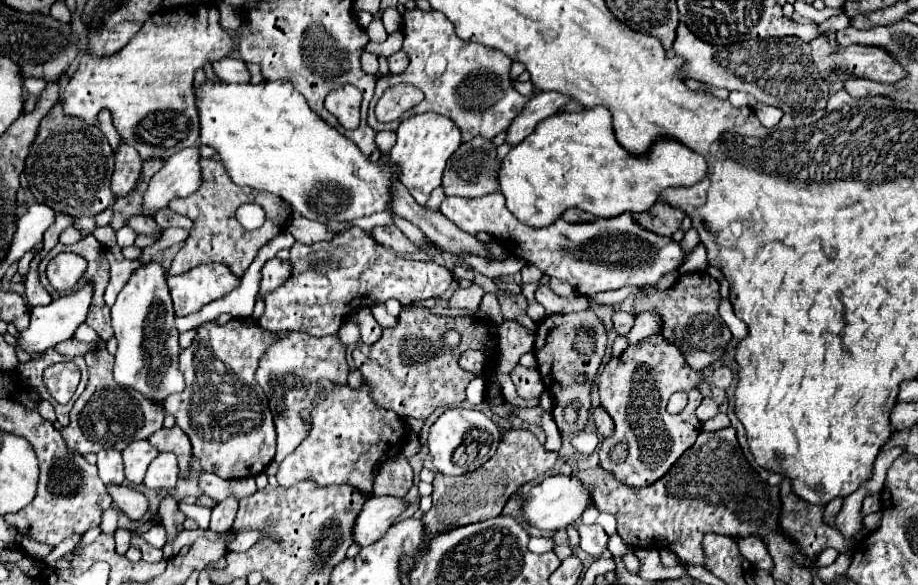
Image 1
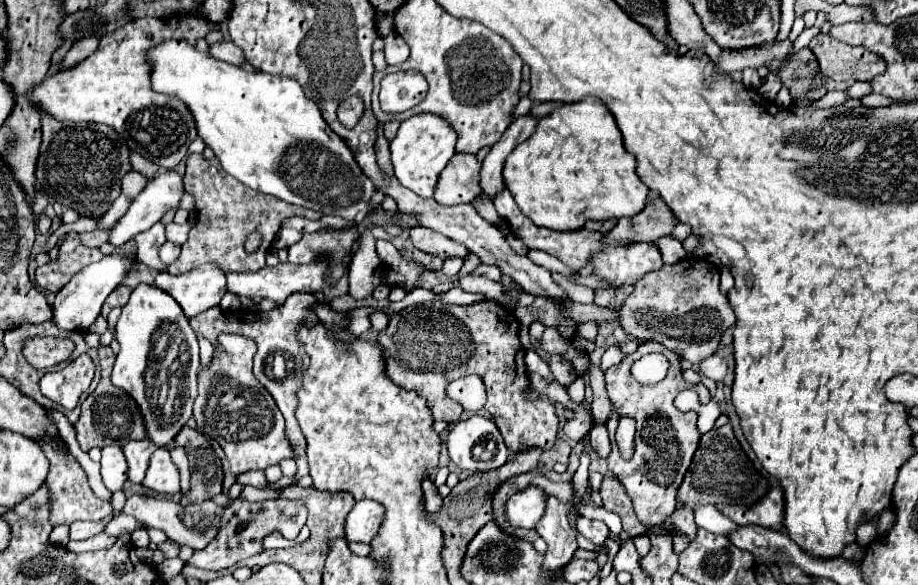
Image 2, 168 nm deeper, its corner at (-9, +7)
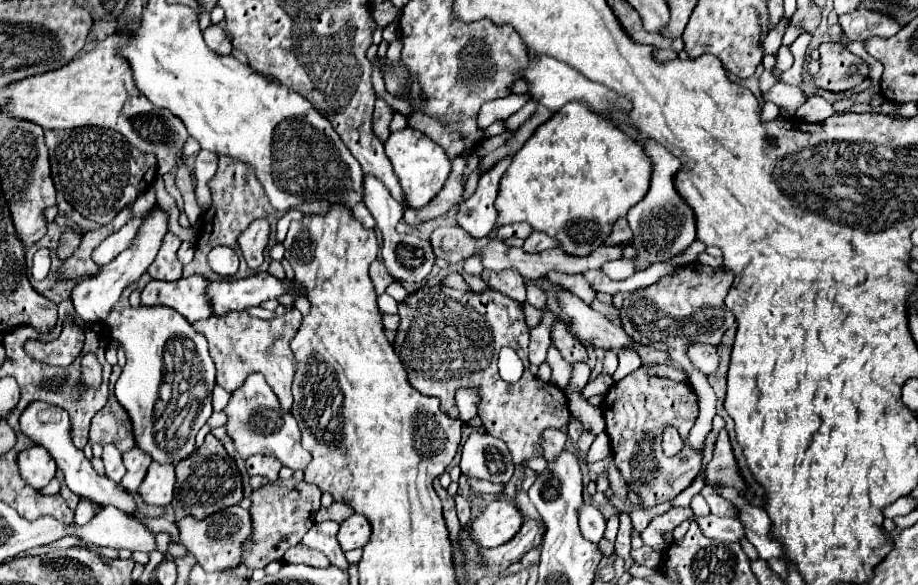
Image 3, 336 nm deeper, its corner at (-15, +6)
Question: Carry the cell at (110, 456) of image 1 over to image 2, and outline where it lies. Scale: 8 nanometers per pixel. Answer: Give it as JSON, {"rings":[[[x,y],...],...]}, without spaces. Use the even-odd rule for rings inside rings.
{"rings":[[[105,446],[101,450],[101,476],[105,486],[115,492],[121,490],[127,480],[127,464],[123,450],[119,446]]]}

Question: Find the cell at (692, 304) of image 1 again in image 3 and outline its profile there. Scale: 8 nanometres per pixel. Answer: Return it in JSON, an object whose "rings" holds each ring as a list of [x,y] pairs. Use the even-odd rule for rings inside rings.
{"rings":[[[699,261],[683,265],[675,273],[661,277],[647,289],[639,289],[633,295],[625,297],[621,307],[623,329],[629,337],[643,345],[665,349],[669,357],[679,363],[689,375],[691,361],[687,357],[687,345],[699,341],[718,346],[723,333],[735,323],[735,315],[723,303],[731,285],[733,273],[729,269],[713,269]]]}

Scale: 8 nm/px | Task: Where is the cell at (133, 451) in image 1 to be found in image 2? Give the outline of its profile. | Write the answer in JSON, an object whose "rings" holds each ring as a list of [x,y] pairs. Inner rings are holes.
{"rings":[[[137,440],[137,442],[129,442],[123,446],[123,454],[127,458],[129,464],[129,472],[127,478],[135,484],[141,484],[141,480],[145,478],[145,468],[149,466],[149,456],[157,450],[157,446],[151,440]]]}

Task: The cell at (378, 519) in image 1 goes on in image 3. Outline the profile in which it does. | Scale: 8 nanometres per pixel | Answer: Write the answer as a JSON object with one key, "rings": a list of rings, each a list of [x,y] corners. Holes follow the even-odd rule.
{"rings":[[[357,513],[351,515],[349,519],[345,519],[337,533],[337,539],[339,539],[343,551],[351,551],[351,549],[367,545],[369,537],[371,537],[371,523]]]}

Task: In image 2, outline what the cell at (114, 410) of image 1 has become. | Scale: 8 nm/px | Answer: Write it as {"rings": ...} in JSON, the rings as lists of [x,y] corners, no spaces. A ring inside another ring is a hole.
{"rings":[[[101,346],[99,360],[101,360],[101,368],[103,368],[101,382],[95,388],[95,392],[89,394],[85,398],[85,402],[81,404],[81,418],[75,426],[77,442],[83,452],[89,452],[95,446],[97,448],[105,448],[109,444],[123,446],[129,440],[143,440],[145,438],[145,426],[141,424],[141,414],[137,414],[137,404],[133,404],[133,400],[129,400],[129,396],[125,396],[125,392],[121,392],[119,388],[113,388],[113,384],[109,380],[111,366],[115,362],[113,350],[109,346]]]}

